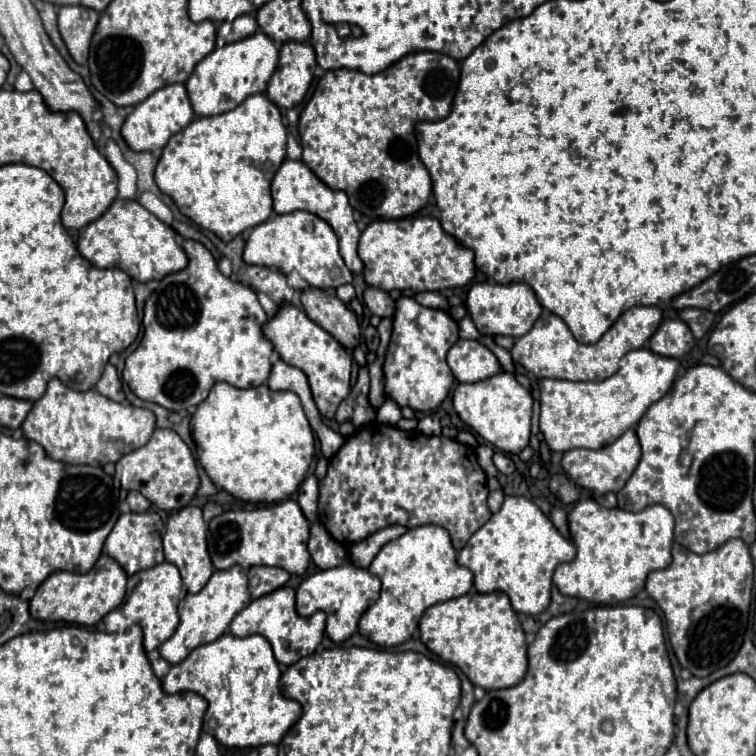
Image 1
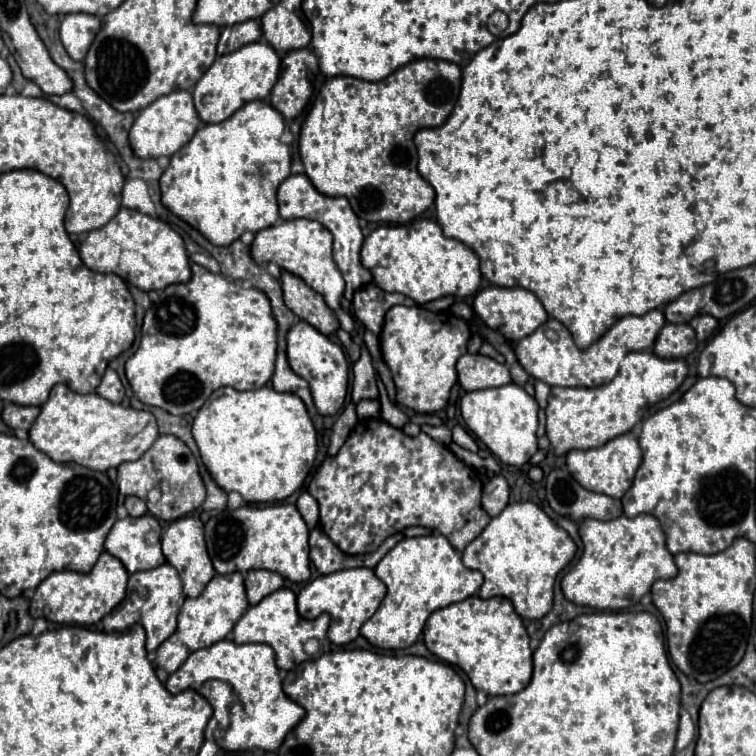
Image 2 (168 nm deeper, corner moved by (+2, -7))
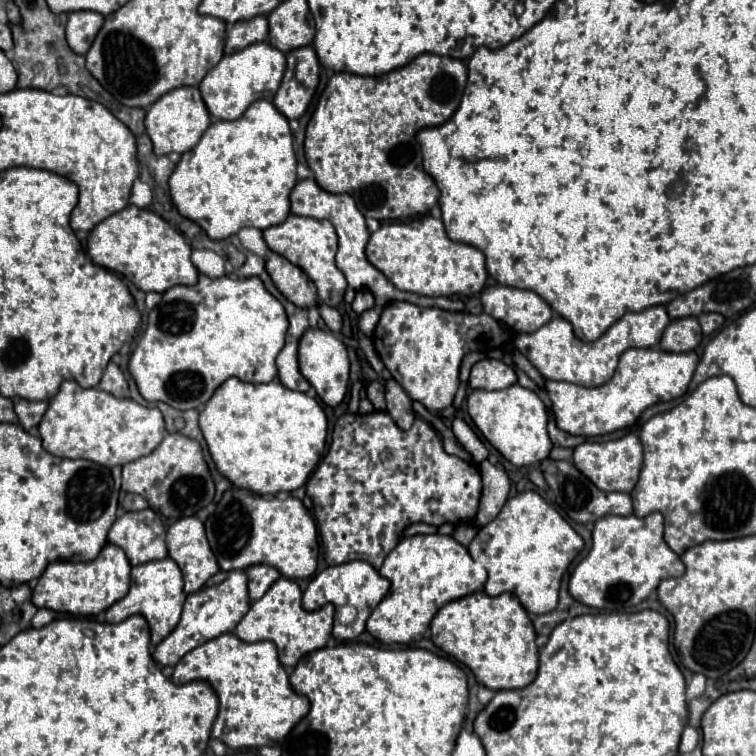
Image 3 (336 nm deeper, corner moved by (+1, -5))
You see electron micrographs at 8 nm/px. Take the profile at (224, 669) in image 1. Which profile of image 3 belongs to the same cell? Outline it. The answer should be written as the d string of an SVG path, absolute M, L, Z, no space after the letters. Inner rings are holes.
M234 634L208 640L190 650L174 666L174 684L186 684L190 680L206 680L216 690L220 710L212 726L212 736L232 750L278 744L310 710L308 698L290 688L288 674L272 642L242 642Z

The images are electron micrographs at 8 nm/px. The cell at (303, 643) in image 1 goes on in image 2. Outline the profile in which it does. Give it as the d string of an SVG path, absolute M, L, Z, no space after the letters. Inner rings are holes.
M281 588L273 594L269 594L265 600L261 600L261 604L251 606L241 620L235 624L233 628L233 642L235 644L247 644L247 642L261 642L261 644L269 644L275 650L275 658L277 658L277 666L281 670L293 670L297 664L309 660L309 656L303 652L303 644L309 638L317 638L323 640L329 628L329 616L321 614L317 620L305 620L297 614L297 606L295 606L295 594L287 588Z

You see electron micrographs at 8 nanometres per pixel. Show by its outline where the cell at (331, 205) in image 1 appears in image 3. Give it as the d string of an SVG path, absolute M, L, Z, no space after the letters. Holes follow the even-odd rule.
M300 180L296 184L296 188L292 190L290 194L290 202L292 202L292 214L298 214L298 216L310 216L310 218L326 218L334 224L336 228L336 234L338 234L338 254L336 254L336 266L342 270L342 274L346 276L347 283L350 284L350 288L354 290L370 290L374 296L386 296L386 298L376 298L376 304L374 304L374 310L366 310L366 314L360 316L360 330L366 334L366 336L372 336L376 324L378 324L378 318L384 310L384 306L388 302L394 302L394 300L404 300L404 302L412 302L412 304L418 304L418 306L436 306L436 308L442 308L442 310L450 310L450 312L460 312L464 310L464 302L462 300L452 300L452 298L428 298L428 296L418 296L418 294L410 294L410 292L402 292L398 288L394 288L394 284L378 270L374 268L366 254L364 254L364 248L366 248L366 242L370 238L370 232L366 228L366 222L364 222L364 216L360 214L360 210L356 208L354 204L354 198L350 194L330 194L326 190L322 190L316 180Z

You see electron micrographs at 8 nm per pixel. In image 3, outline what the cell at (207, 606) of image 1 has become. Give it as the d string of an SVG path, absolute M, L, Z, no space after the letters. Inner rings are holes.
M220 570L204 584L202 590L198 590L186 598L178 626L156 646L152 658L160 666L176 666L178 660L192 648L196 648L220 634L234 632L236 624L242 620L242 616L248 612L248 608L250 608L250 598L248 598L246 574L242 570L230 570L230 572Z

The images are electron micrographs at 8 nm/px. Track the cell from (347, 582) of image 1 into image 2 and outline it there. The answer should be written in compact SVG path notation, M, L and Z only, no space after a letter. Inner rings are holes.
M351 568L351 570L339 570L327 576L319 576L313 582L309 582L297 596L297 610L305 620L313 620L319 614L327 612L331 616L331 628L327 632L327 638L333 644L347 644L359 636L359 628L365 620L369 620L375 610L379 608L383 596L385 596L385 584L375 576L369 568Z

